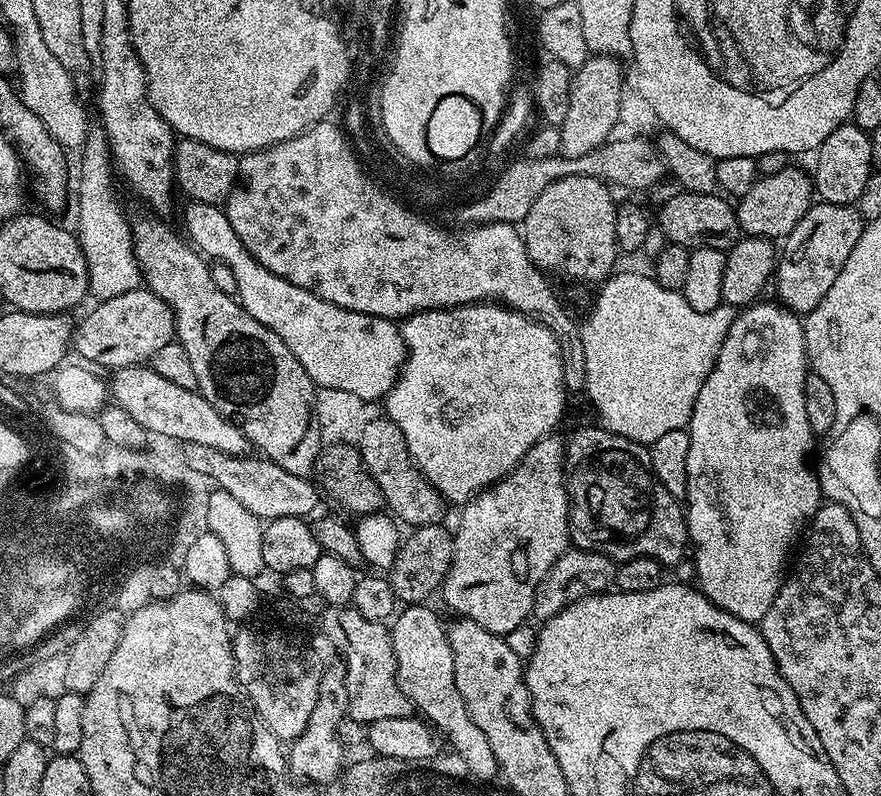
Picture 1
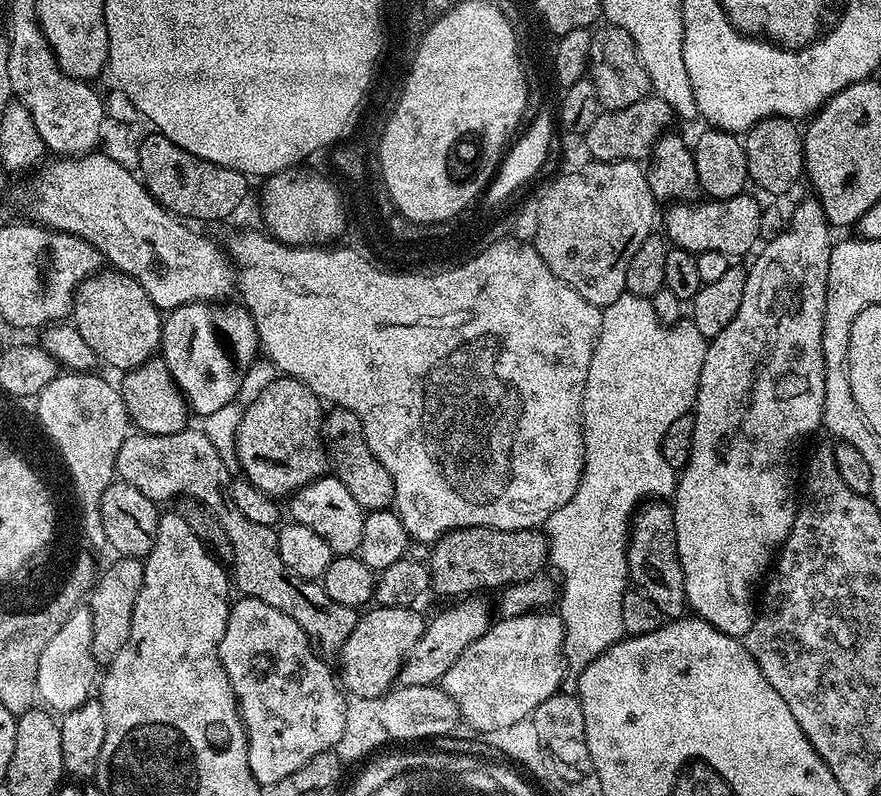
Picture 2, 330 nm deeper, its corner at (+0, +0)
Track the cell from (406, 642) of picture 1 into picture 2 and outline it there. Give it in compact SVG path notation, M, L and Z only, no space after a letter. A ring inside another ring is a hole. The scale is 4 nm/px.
M372 606L357 619L354 630L350 630L350 638L346 638L344 647L338 653L339 683L349 693L352 691L353 697L378 700L394 688L404 665L404 659L410 654L410 650L414 650L414 644L424 633L425 617L420 617L416 611L415 607Z

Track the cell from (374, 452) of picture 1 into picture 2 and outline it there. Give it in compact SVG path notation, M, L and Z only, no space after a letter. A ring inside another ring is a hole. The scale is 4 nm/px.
M329 407L322 416L322 435L331 475L337 476L342 486L350 490L354 502L358 502L365 513L391 509L396 502L394 482L390 474L386 474L386 466L382 466L382 462L378 462L378 458L374 458L374 454L368 449L366 434L358 414L345 408Z

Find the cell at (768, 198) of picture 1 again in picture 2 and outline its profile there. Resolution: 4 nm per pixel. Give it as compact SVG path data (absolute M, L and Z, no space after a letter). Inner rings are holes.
M741 194L729 200L705 199L701 202L676 202L668 213L663 213L662 228L667 239L675 247L688 252L718 250L729 258L744 256L752 247L757 247L756 239L760 236L760 204L749 194Z

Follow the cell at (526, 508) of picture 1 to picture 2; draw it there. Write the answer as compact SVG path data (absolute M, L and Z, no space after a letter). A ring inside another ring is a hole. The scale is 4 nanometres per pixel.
M464 598L453 608L444 608L437 614L433 620L429 619L424 626L422 638L414 644L414 650L404 659L404 665L400 671L398 680L401 685L408 686L426 686L439 685L443 681L446 670L458 662L458 654L470 646L490 627L488 620L488 608L483 604L480 598Z

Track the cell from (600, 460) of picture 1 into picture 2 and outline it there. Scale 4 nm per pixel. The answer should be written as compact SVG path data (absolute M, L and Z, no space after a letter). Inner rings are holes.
M645 503L632 517L632 526L628 534L628 575L637 589L654 598L664 617L680 618L685 615L688 599L678 558L674 514L667 503Z

